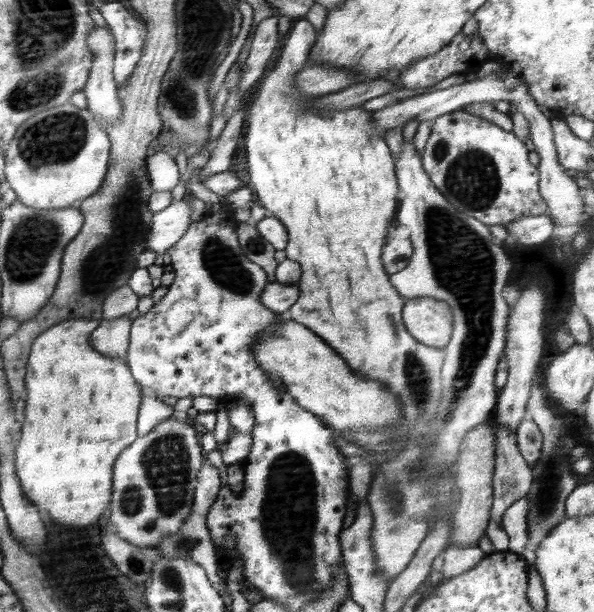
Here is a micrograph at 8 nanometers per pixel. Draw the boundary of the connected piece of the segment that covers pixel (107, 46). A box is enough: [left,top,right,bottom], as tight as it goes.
[83,25,122,124]

